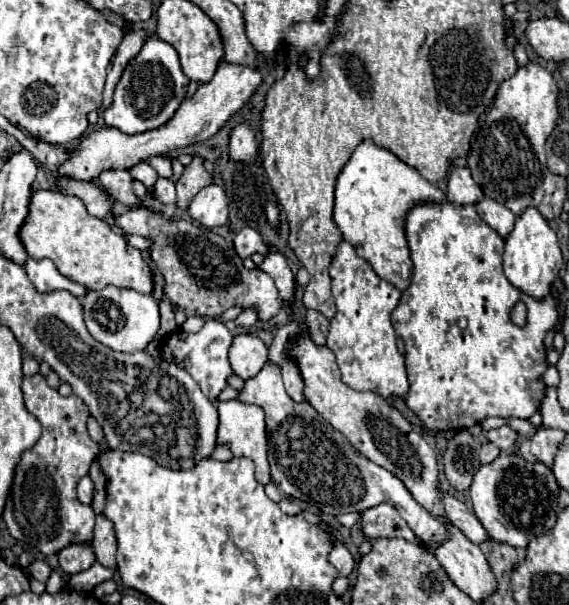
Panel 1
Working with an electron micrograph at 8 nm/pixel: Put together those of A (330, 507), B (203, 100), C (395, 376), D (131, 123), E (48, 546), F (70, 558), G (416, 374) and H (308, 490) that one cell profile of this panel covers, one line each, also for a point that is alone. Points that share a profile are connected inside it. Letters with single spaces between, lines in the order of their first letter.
A H
B
C
D
E
F
G

